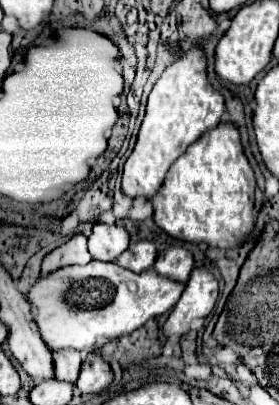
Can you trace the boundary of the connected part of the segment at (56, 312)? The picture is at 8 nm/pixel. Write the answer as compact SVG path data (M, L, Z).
M91 261L87 265L67 265L39 277L25 299L37 311L33 321L49 351L75 349L91 353L105 339L113 341L129 335L151 317L171 311L181 297L183 287L185 285L165 279L155 271L137 275L115 263Z

